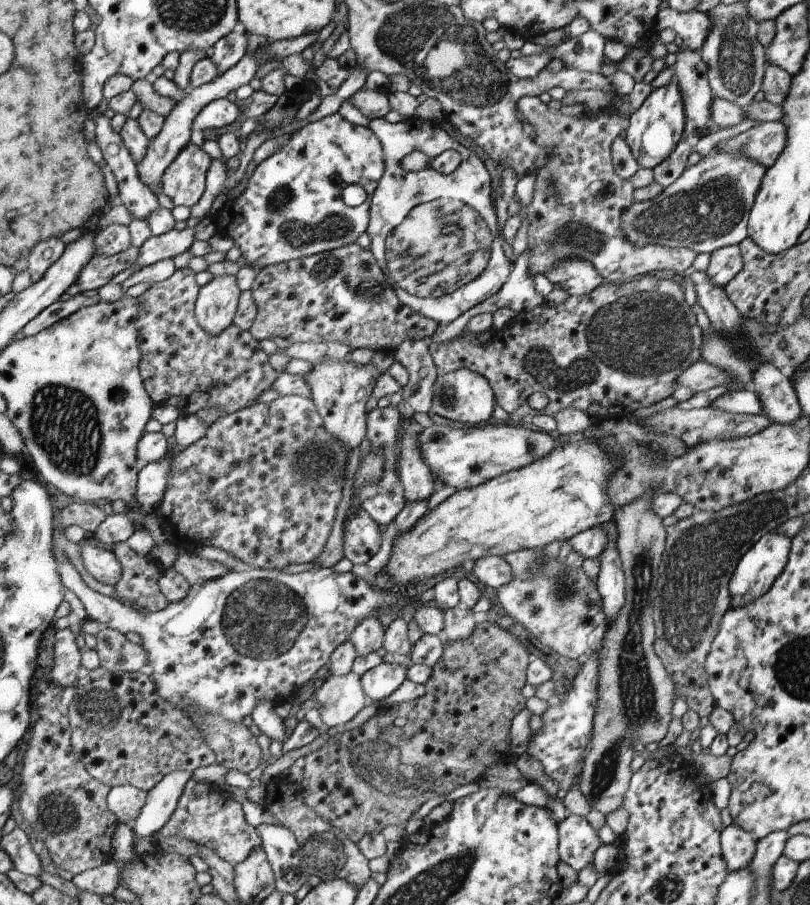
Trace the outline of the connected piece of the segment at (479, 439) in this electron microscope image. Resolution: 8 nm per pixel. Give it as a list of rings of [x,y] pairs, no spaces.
[[[517,421],[468,429],[433,424],[425,428],[419,437],[422,456],[431,472],[443,480],[444,486],[454,486],[458,491],[473,489],[494,477],[520,470],[551,454],[559,445],[559,440],[555,440],[549,432]]]

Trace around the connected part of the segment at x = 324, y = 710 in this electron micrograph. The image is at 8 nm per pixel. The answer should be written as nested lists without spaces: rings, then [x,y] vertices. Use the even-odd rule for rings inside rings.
[[[352,671],[345,675],[330,675],[322,683],[321,688],[314,693],[313,697],[322,704],[322,707],[318,710],[322,722],[329,727],[346,724],[368,704],[368,698],[362,688],[361,677]]]

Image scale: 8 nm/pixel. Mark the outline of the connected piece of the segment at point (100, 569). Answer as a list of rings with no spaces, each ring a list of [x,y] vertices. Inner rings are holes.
[[[89,537],[82,541],[81,553],[86,570],[97,581],[111,587],[116,586],[122,567],[116,560],[116,555],[110,552],[110,548],[94,543]]]

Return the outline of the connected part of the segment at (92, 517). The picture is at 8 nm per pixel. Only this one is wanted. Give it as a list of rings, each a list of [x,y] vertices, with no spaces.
[[[74,502],[61,510],[61,526],[77,524],[90,536],[106,520],[106,514],[98,506],[87,502]]]

